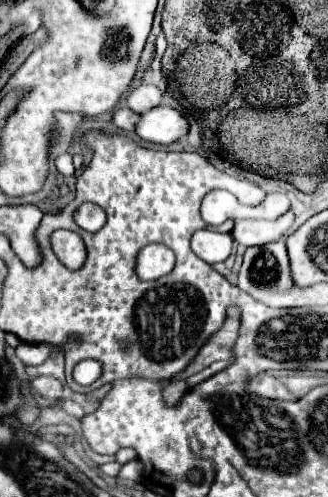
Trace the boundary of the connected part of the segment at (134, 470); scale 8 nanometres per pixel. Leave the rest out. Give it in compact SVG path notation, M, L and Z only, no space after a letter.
M138 459L122 465L120 473L118 473L120 481L142 481L142 463Z

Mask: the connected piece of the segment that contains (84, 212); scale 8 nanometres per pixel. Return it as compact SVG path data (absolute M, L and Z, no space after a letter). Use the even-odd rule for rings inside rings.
M93 203L82 205L79 210L74 212L73 217L78 226L92 233L100 230L106 223L105 212Z

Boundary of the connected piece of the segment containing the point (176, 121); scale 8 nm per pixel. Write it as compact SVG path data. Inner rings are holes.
M160 105L140 115L136 133L144 141L168 145L188 133L188 121L176 109Z

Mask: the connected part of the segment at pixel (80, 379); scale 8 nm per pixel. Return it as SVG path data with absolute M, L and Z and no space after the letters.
M86 359L86 361L80 361L74 369L74 379L76 383L80 385L90 385L92 381L96 381L102 373L102 365L94 359Z

